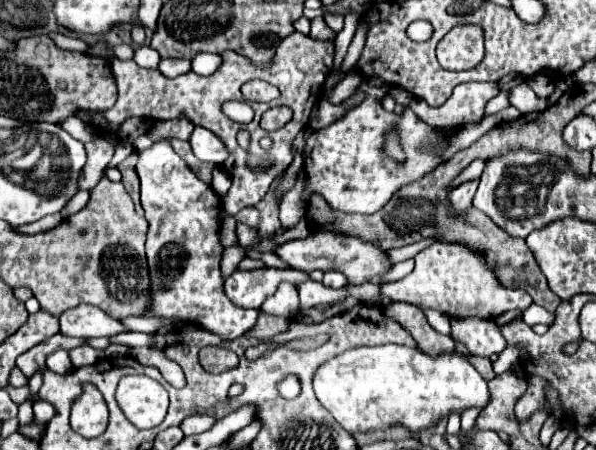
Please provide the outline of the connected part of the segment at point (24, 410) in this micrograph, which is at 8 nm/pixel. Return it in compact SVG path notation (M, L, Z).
M27 400L18 406L19 426L24 426L33 418L33 402Z

